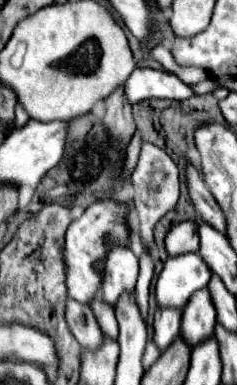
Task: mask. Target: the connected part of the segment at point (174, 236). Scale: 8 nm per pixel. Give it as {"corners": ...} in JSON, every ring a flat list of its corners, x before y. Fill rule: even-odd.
{"corners":[[187,220,173,226,165,238,165,246,169,256,197,252,199,250,199,236,195,236,195,222]]}

